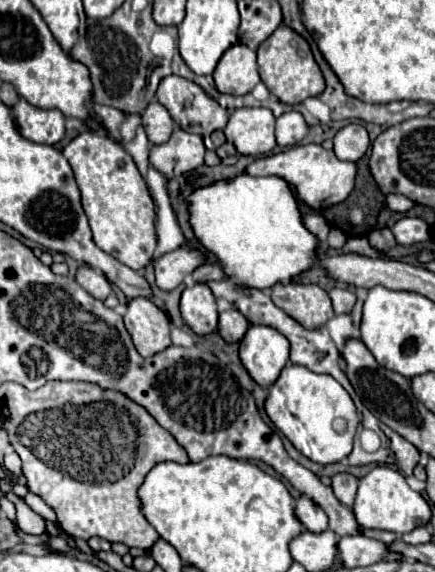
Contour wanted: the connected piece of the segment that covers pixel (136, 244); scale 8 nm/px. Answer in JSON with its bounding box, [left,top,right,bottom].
[63,132,157,270]

